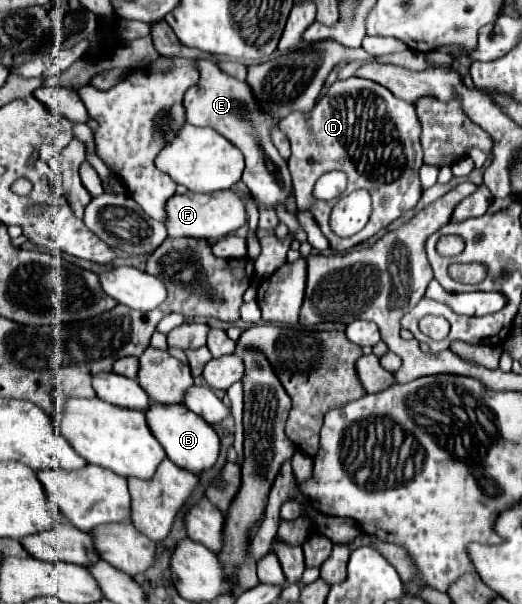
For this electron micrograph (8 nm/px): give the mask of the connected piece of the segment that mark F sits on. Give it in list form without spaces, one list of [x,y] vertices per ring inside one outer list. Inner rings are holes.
[[[234,190],[212,192],[212,194],[174,194],[166,202],[166,220],[168,236],[192,236],[192,238],[208,238],[210,242],[220,240],[228,234],[234,234],[240,226],[246,224],[246,208],[244,200]]]

